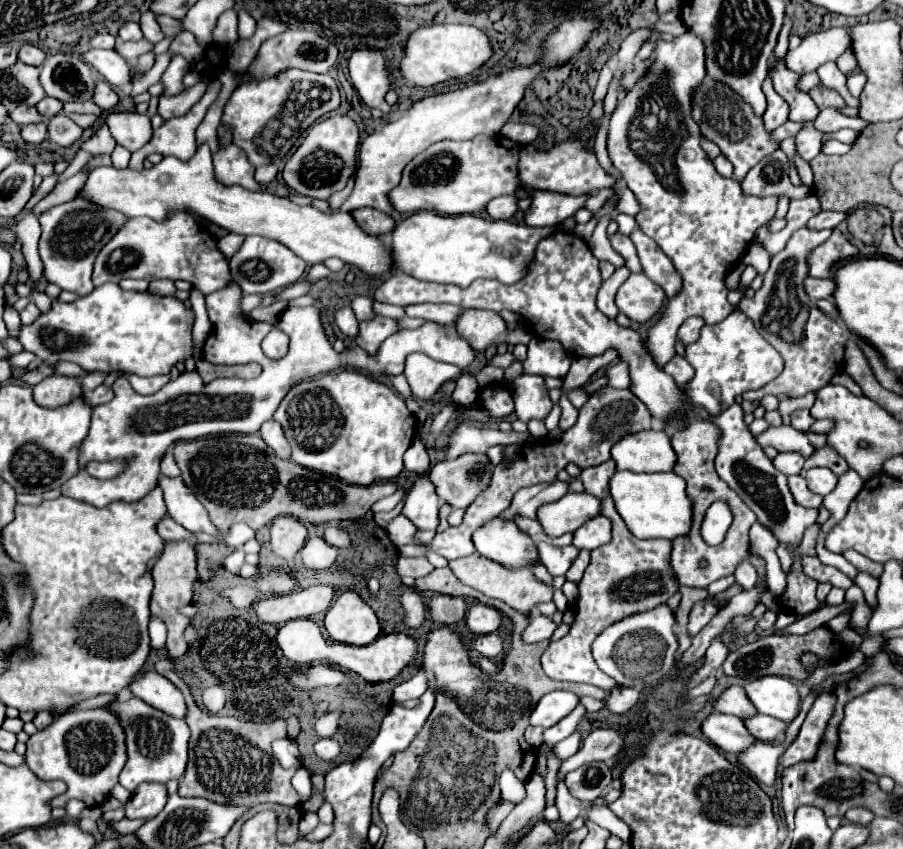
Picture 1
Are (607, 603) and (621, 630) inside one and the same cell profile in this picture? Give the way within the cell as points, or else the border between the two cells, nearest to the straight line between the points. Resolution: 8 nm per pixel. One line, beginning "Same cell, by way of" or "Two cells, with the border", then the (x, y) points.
Two cells, with the border (596, 661), (593, 658), (591, 646), (606, 630), (606, 627), (628, 615), (652, 610), (654, 607)

